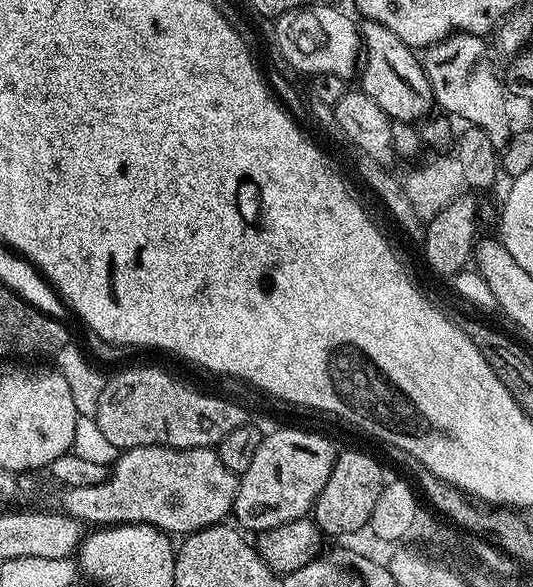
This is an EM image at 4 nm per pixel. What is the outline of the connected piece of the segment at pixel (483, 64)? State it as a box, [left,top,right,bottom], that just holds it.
[422,33,514,149]

